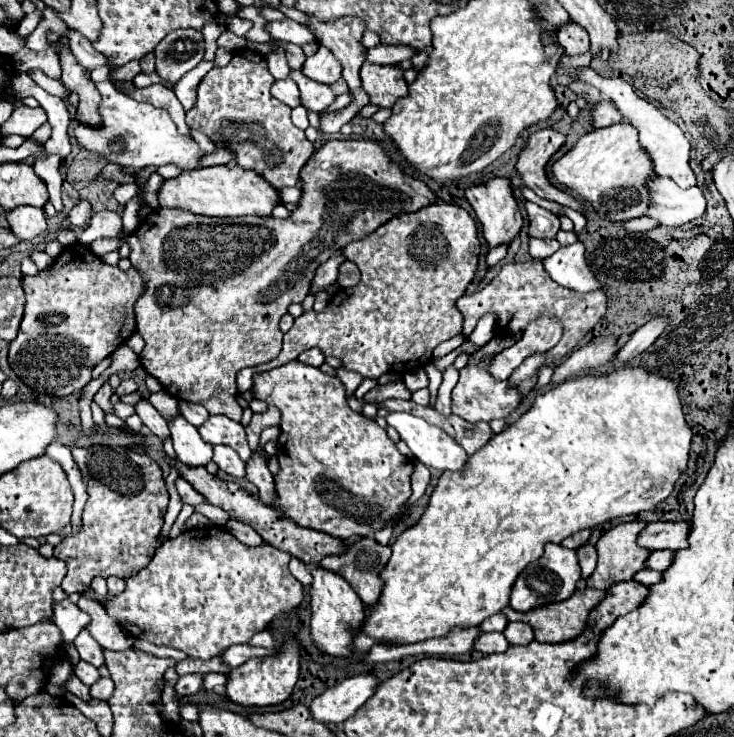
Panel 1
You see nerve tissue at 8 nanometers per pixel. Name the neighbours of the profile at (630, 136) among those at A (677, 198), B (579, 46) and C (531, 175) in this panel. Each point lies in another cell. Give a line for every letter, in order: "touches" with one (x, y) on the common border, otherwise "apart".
A: touches (648, 193)
B: apart
C: touches (581, 200)

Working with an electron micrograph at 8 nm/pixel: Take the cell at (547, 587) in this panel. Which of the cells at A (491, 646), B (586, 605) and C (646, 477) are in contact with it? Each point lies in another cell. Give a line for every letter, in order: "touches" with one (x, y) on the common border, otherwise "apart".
A: apart
B: touches (540, 606)
C: touches (526, 567)

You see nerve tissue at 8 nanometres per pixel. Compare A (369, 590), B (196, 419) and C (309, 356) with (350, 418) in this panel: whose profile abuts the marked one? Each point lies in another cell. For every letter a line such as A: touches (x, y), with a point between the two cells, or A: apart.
A: touches (361, 537)
B: apart
C: touches (307, 364)

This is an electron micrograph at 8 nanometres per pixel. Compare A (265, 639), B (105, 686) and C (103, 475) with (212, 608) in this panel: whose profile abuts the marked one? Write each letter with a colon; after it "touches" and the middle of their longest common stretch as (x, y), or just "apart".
A: touches (256, 633)
B: apart
C: touches (147, 564)

